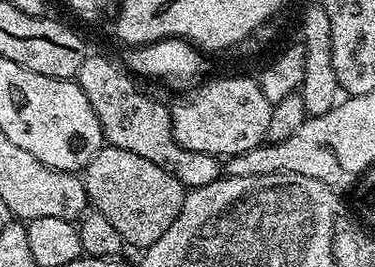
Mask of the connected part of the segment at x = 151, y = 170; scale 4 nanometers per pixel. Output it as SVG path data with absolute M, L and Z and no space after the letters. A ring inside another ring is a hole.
M102 145L83 168L83 180L92 210L107 217L130 248L144 249L159 241L159 237L171 229L171 221L179 217L179 209L183 209L187 194L186 187L171 177L167 169L159 169L155 161L147 161L135 153L127 153L127 149L108 145Z

